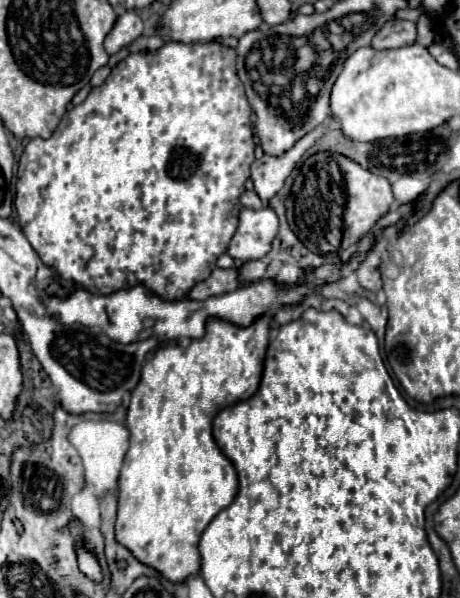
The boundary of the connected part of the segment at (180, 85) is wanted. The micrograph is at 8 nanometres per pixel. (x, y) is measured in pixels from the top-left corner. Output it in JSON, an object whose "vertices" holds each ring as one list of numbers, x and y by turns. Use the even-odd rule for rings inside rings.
{"vertices":[[170,41,158,51,146,53,130,53,122,59,108,79,90,91,90,95,76,107,64,113,56,131,50,139,32,139,18,163,18,181,16,181,16,215,22,233,30,241,32,249,38,253,46,267,54,269,52,283,48,285,46,293,56,297,68,297,70,289,62,285,62,281,70,281,80,289,86,289,96,295,112,295,120,289,130,289,136,285,144,285,154,295,162,297,164,301,178,301,184,299,184,293,192,289,192,285,204,281,208,273,214,271,216,259,226,251,228,241,232,239,238,213,242,209,240,195,244,191,244,183,250,177,250,165,254,161,254,133,252,133,252,107,246,99,246,91,242,81,236,77,236,51,220,45,220,43,176,43]]}

